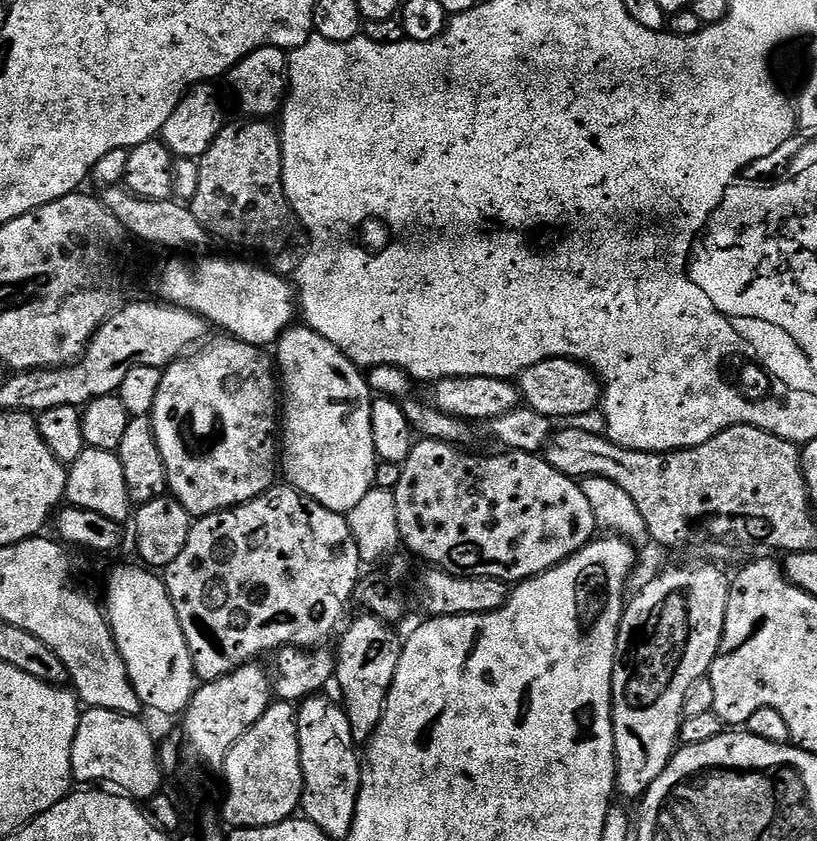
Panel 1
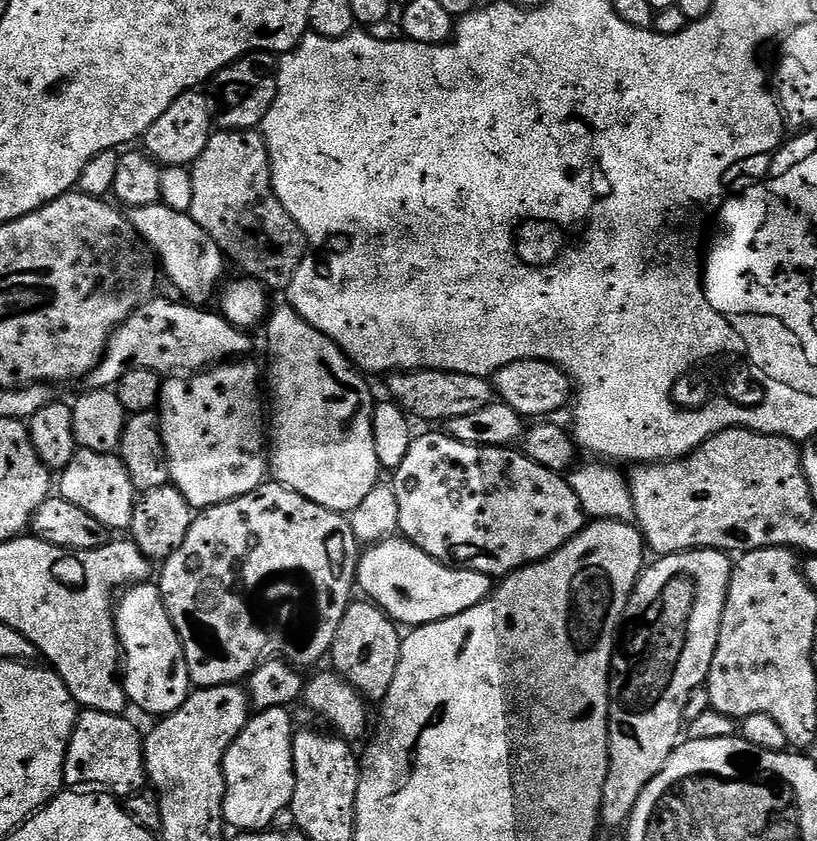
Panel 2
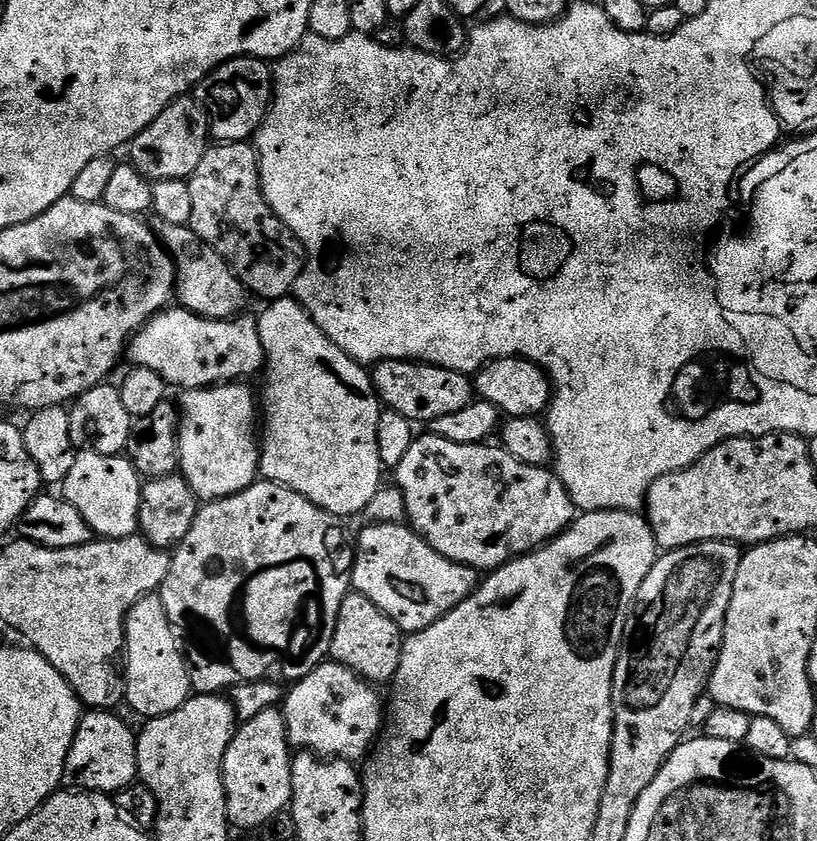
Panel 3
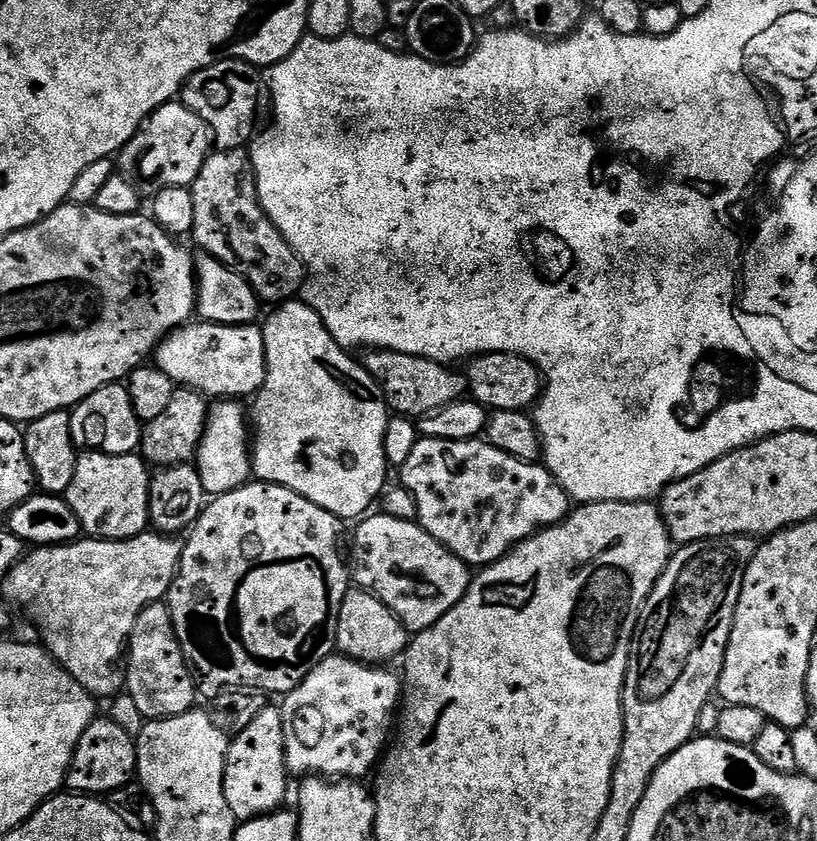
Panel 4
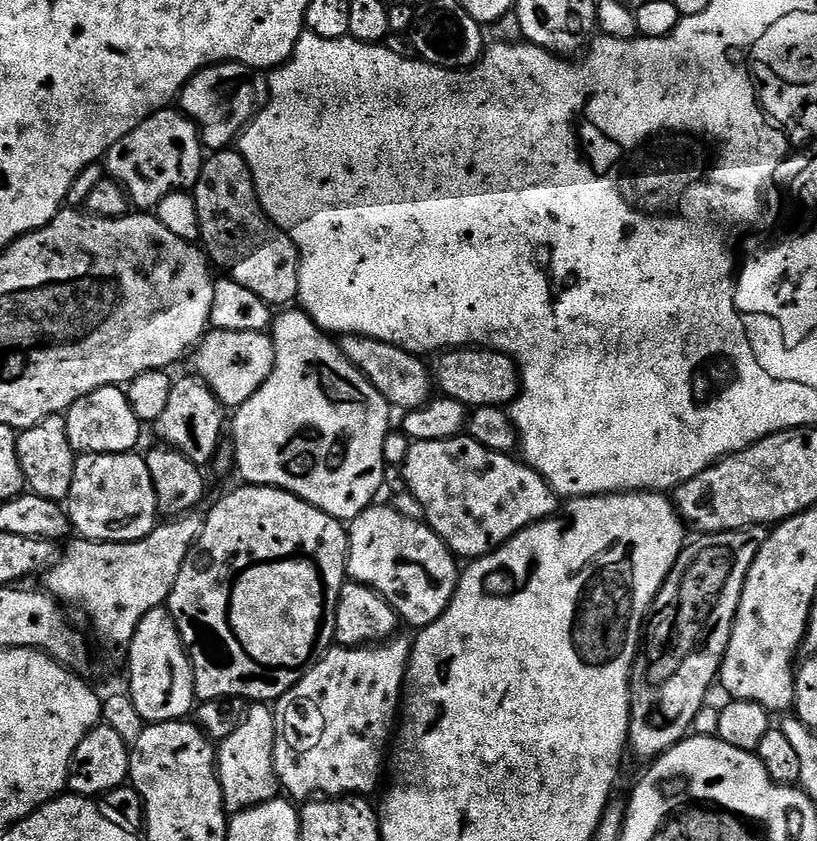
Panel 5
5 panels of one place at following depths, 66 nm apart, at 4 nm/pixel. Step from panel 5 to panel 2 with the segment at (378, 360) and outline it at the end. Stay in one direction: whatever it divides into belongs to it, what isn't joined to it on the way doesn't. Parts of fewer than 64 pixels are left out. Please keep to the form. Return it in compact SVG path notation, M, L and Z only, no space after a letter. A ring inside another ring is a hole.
M427 368L421 372L393 372L387 380L388 392L392 395L389 397L399 404L409 417L417 421L420 419L447 422L454 418L462 418L462 414L474 414L497 399L493 381L474 374L439 372Z

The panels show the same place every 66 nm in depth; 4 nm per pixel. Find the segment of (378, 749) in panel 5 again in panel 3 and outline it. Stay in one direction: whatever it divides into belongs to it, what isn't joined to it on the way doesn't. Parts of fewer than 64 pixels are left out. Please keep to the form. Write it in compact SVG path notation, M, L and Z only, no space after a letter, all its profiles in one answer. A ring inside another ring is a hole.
M335 662L320 664L306 678L295 681L282 701L289 745L325 758L363 761L386 723L386 708L380 705L376 692L379 691L354 670Z

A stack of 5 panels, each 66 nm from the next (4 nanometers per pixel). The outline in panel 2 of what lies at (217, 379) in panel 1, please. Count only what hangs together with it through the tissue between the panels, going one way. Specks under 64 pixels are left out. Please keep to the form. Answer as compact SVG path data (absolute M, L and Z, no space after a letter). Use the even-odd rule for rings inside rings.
M252 358L165 379L160 389L158 415L164 430L171 487L179 490L194 510L225 504L250 494L265 483L270 472L270 460L266 455L266 400L260 397L260 368Z

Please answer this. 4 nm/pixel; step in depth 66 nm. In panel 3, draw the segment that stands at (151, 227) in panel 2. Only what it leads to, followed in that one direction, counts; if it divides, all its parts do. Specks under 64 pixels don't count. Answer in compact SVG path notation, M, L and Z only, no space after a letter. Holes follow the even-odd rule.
M160 220L157 225L154 228L156 235L176 261L179 307L207 320L232 320L239 317L250 296L244 284L236 277L236 271L222 258L222 254L218 254L218 250L214 250L214 246L206 243L189 225L171 224L165 220Z

